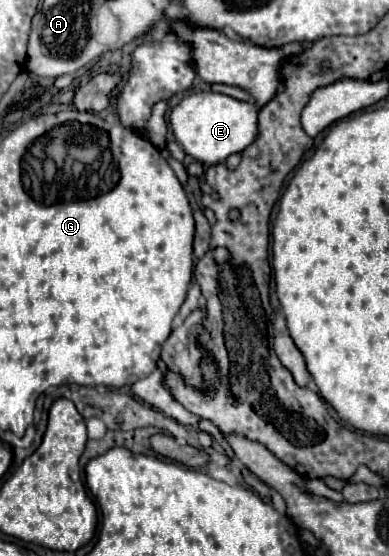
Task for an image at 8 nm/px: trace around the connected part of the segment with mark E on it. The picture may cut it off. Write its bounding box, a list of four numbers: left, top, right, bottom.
[171,91,259,165]

